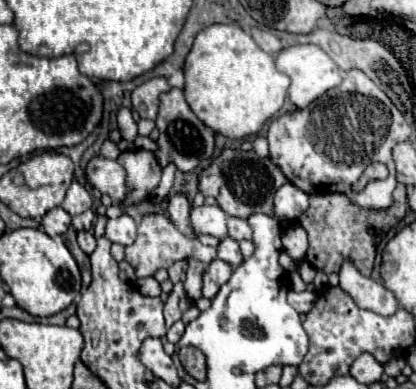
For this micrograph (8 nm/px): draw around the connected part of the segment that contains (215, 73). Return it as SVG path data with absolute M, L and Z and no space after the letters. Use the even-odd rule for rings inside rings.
M212 24L192 44L184 64L184 96L196 116L214 132L242 140L256 136L284 104L290 80L276 70L274 58L236 24Z

